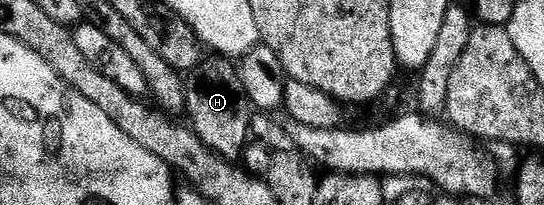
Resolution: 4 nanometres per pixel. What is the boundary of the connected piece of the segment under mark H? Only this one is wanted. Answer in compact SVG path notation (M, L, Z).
M211 56L211 59L200 61L193 73L186 79L187 105L186 117L196 136L213 151L228 160L242 159L243 152L251 138L251 101L243 93L239 71L234 61L222 56Z

